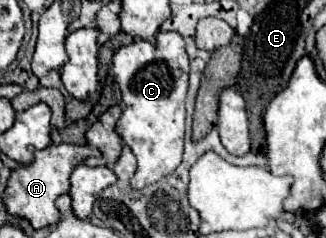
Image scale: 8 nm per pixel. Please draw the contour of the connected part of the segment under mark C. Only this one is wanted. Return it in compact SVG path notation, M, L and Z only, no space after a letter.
M159 32L155 44L135 40L129 46L121 46L113 54L111 74L121 90L121 118L117 120L117 134L131 148L137 158L137 170L129 184L133 190L141 190L163 176L171 174L183 156L185 138L185 94L189 58L185 54L183 38L177 32Z

